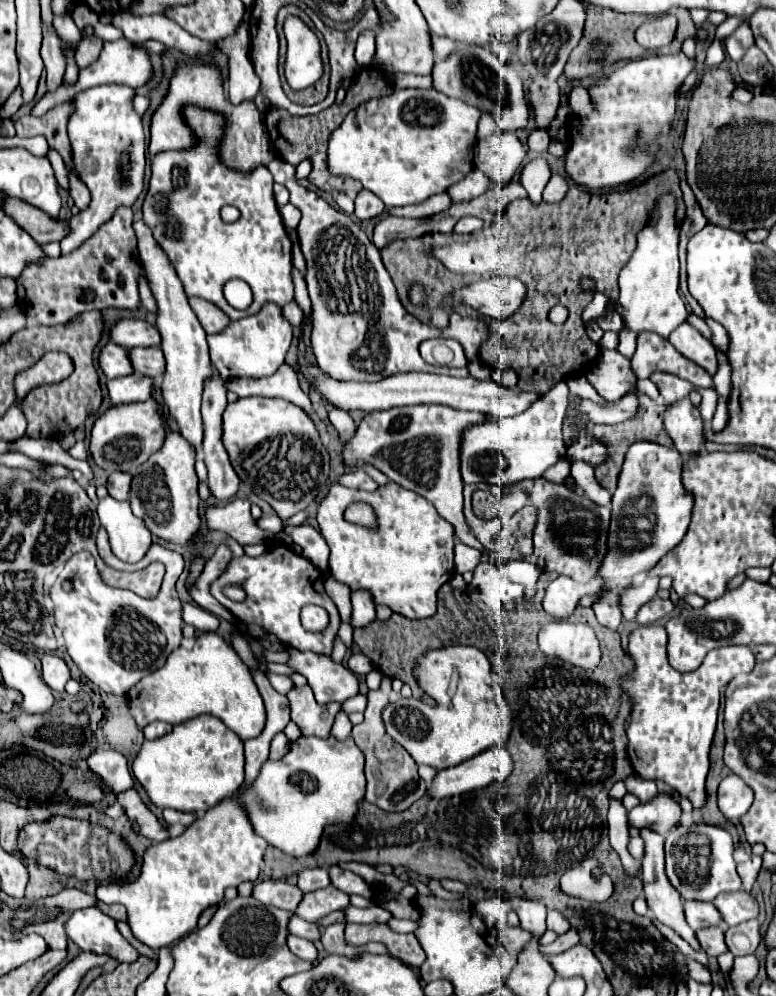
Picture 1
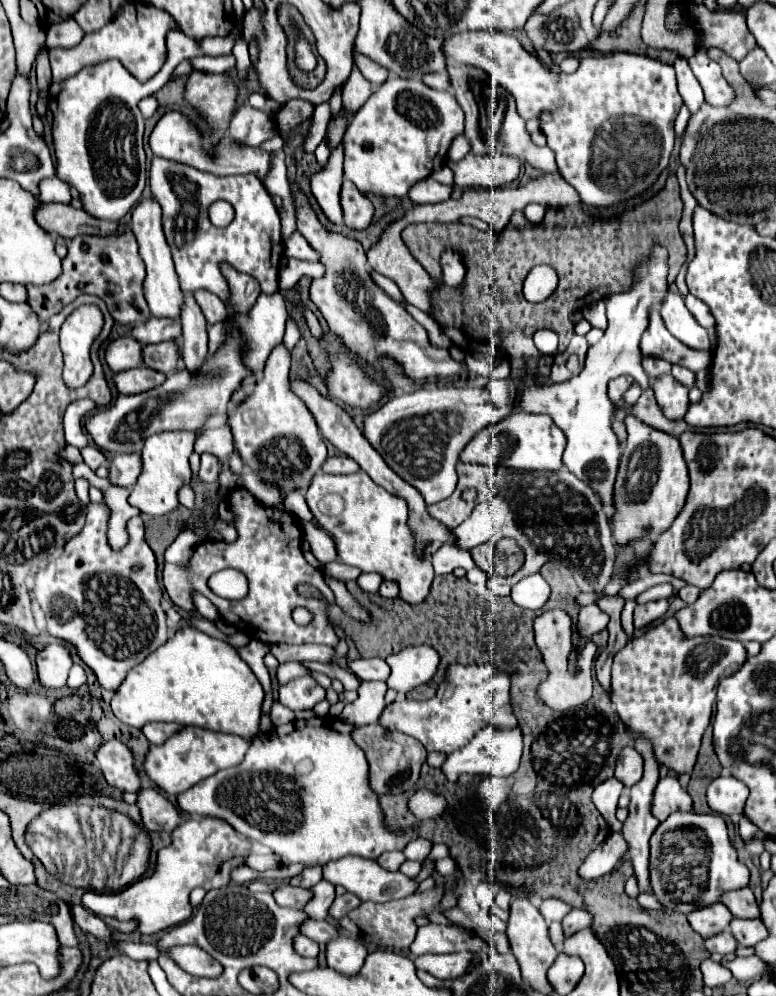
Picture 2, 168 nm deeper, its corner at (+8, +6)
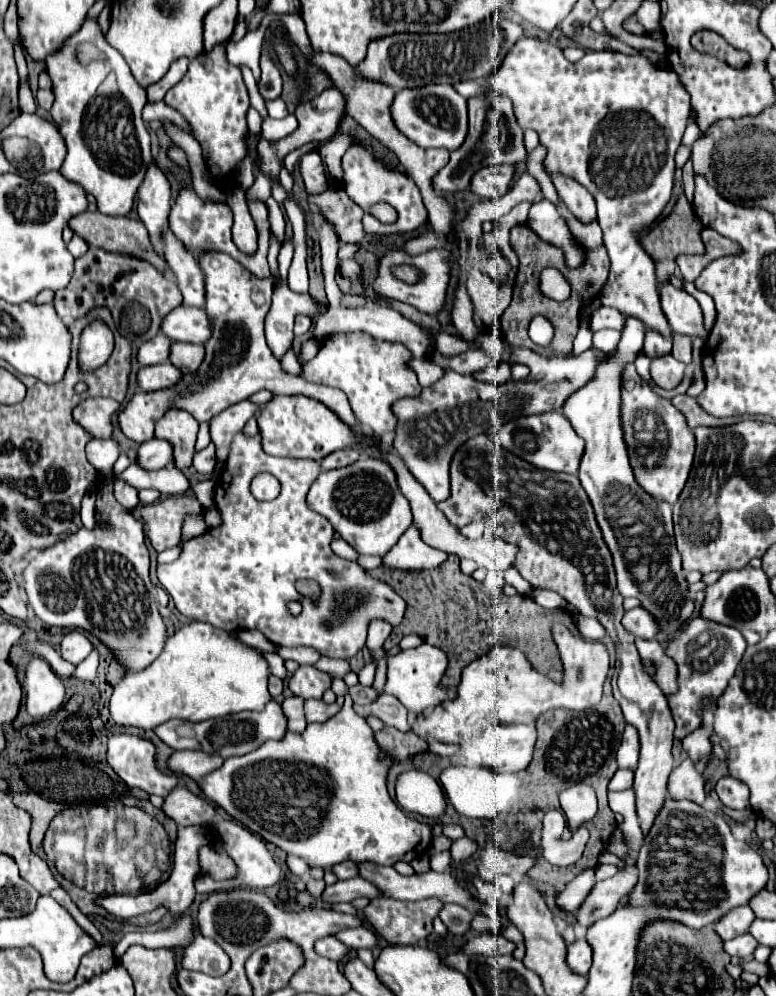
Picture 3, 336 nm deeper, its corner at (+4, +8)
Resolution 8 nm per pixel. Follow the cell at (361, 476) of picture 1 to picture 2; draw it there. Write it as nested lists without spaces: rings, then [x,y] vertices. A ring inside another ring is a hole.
[[[332,456],[332,458],[326,458],[326,462],[322,464],[322,470],[326,474],[352,474],[352,472],[358,472],[360,466],[348,456]]]

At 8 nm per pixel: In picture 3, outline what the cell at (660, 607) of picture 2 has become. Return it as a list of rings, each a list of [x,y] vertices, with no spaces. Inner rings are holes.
[[[642,606],[634,608],[634,610],[628,610],[624,614],[624,620],[622,620],[624,628],[628,632],[632,632],[634,636],[642,636],[646,640],[650,638],[656,638],[658,634],[658,624],[656,624],[656,618],[652,614],[648,614],[648,610],[644,610]]]

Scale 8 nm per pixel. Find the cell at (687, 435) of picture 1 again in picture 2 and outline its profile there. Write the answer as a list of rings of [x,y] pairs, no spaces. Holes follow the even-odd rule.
[[[668,374],[652,380],[652,390],[666,418],[674,418],[674,420],[684,418],[690,404],[688,388],[684,388],[672,374]]]

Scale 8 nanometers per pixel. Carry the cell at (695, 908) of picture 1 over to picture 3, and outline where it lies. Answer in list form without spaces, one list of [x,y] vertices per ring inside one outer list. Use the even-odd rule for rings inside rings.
[[[736,906],[728,914],[724,914],[718,922],[714,922],[714,930],[722,940],[732,940],[744,932],[748,932],[748,926],[752,924],[754,914],[748,906]]]

